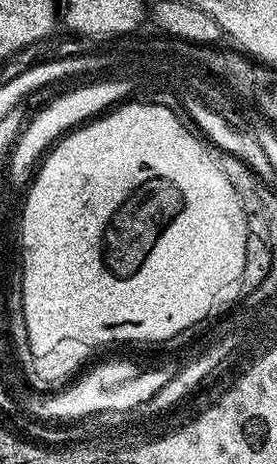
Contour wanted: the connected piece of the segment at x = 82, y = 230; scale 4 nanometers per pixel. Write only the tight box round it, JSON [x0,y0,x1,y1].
[20,100,244,355]

